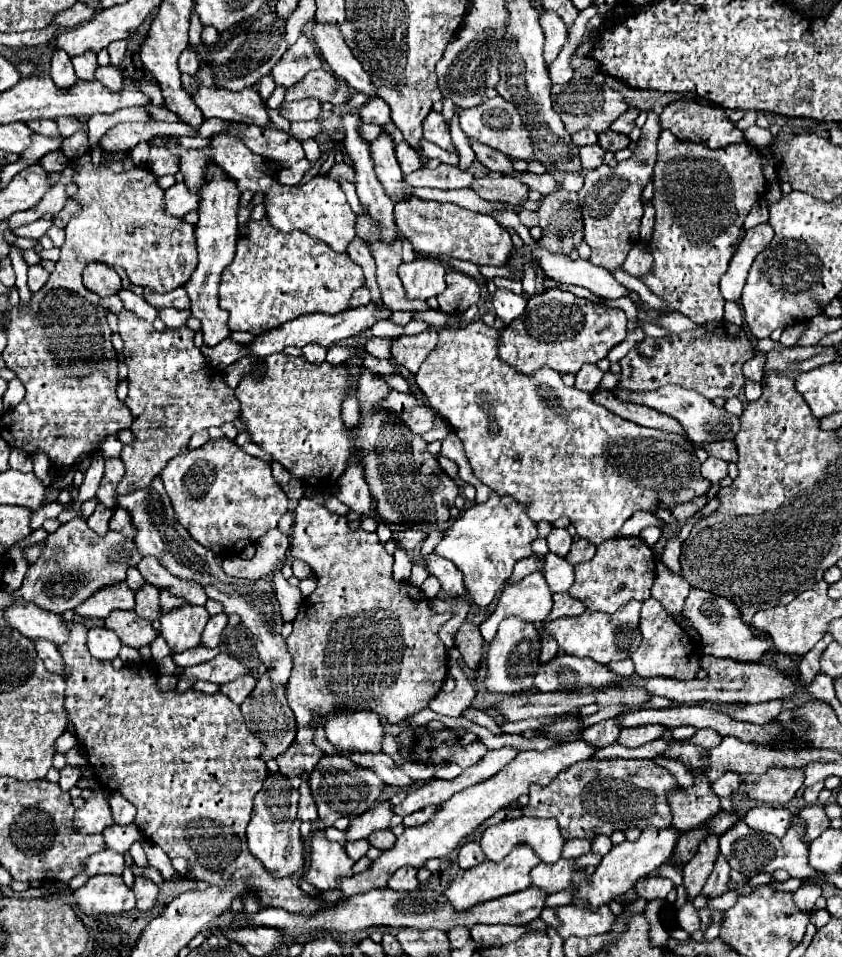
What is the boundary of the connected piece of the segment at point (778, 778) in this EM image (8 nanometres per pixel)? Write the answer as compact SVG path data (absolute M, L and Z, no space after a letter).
M769 769L765 775L741 775L747 795L757 803L783 805L791 801L803 785L803 771L799 769Z

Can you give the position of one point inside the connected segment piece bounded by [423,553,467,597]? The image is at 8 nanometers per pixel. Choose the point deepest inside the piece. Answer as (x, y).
(451, 581)

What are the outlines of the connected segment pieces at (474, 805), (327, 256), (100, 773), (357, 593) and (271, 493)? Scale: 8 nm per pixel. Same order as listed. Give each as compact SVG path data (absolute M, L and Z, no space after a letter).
M581 739L571 741L571 743L561 743L561 745L549 747L545 751L521 751L509 765L505 765L493 777L489 777L483 783L477 783L469 789L463 789L463 791L455 793L451 799L443 801L439 805L439 811L427 823L417 825L417 827L405 827L403 835L397 837L395 847L383 851L383 855L373 861L371 869L363 871L359 875L347 877L339 889L345 893L345 897L367 893L369 889L383 889L383 887L387 887L389 877L397 869L401 869L401 867L417 867L419 869L425 865L427 859L445 857L447 853L451 853L453 849L459 847L463 837L471 835L495 811L499 811L501 807L505 807L511 801L517 801L521 795L527 795L527 787L531 783L549 785L561 771L569 769L577 761L591 759L595 753L597 753L597 749L593 749L593 745L587 745L587 741L581 741Z
M249 219L245 229L237 239L237 257L229 267L225 267L219 285L219 307L229 311L229 329L231 331L249 331L253 335L261 335L269 329L283 325L285 321L293 321L301 315L309 313L341 313L347 309L351 293L365 285L363 269L347 255L337 253L323 241L317 241L301 231L279 231L269 225L269 219L261 221Z
M63 619L63 621L69 625L69 641L65 645L59 645L57 649L59 649L59 653L63 657L63 663L65 663L65 683L67 683L67 689L65 689L65 711L69 715L69 721L75 725L77 739L85 747L85 753L87 753L87 759L89 759L89 767L93 769L93 775L99 781L99 785L103 789L119 791L127 801L131 801L137 807L135 825L141 829L143 837L147 841L159 845L169 855L173 869L185 879L205 881L205 883L217 885L217 887L225 887L233 879L249 879L251 885L249 885L247 891L249 891L249 895L259 899L263 907L277 907L277 909L285 909L289 913L313 913L317 909L329 907L329 903L319 899L317 893L313 893L313 895L303 893L299 883L293 881L291 877L287 877L287 879L271 877L265 871L265 867L261 865L261 861L257 861L257 857L253 857L249 853L247 845L245 845L245 827L247 827L247 823L251 819L253 797L263 789L263 781L265 781L265 777L269 777L269 771L267 771L265 761L261 759L261 753L265 751L265 743L261 743L261 739L257 735L249 733L249 729L247 729L247 725L245 725L245 721L241 717L241 709L223 693L205 695L205 693L199 693L195 689L189 689L185 693L177 693L175 689L159 691L159 673L155 669L151 669L149 661L143 661L139 665L123 665L121 669L115 669L111 661L97 661L87 649L87 627L83 623L77 623L77 621L67 621L67 619Z
M313 493L313 497L303 497L299 501L295 509L289 553L295 559L309 563L315 573L317 587L309 597L303 599L293 621L293 633L287 639L289 653L293 655L293 673L285 693L297 719L297 739L289 753L277 757L277 763L281 765L321 761L323 753L313 745L313 713L327 717L335 709L369 709L397 725L409 715L425 709L447 679L447 649L437 637L437 631L453 617L451 611L433 613L429 605L431 601L419 587L411 585L409 581L395 581L391 569L393 555L389 555L379 543L377 533L351 529L345 517L331 513L325 507L323 493Z
M231 439L209 441L199 449L171 459L161 473L161 481L177 521L195 541L219 557L239 555L263 533L275 529L289 503L271 475L271 463L247 455Z

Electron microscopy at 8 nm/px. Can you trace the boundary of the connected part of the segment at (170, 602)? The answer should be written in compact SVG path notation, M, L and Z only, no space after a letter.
M161 591L161 609L163 609L163 613L169 611L169 609L175 609L175 607L181 607L181 605L185 605L185 603L187 603L187 601L177 599L177 597L169 595L167 591Z

